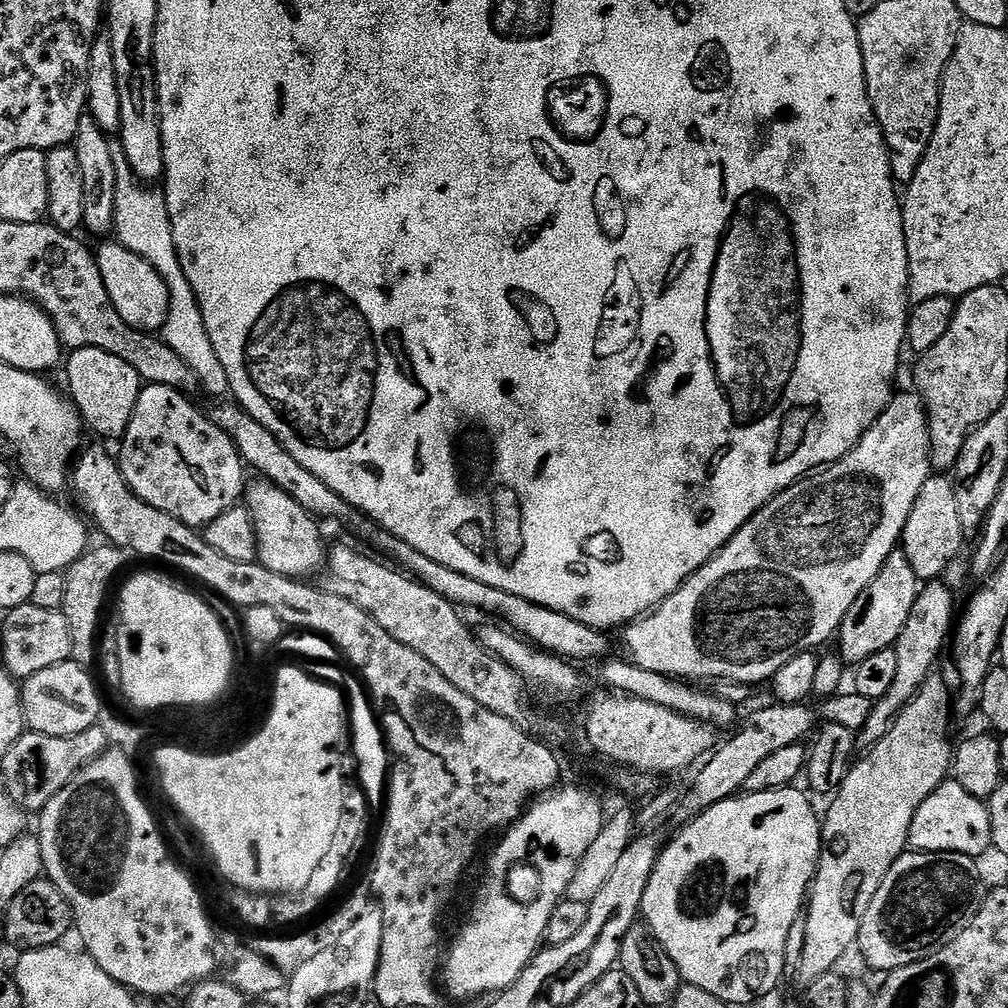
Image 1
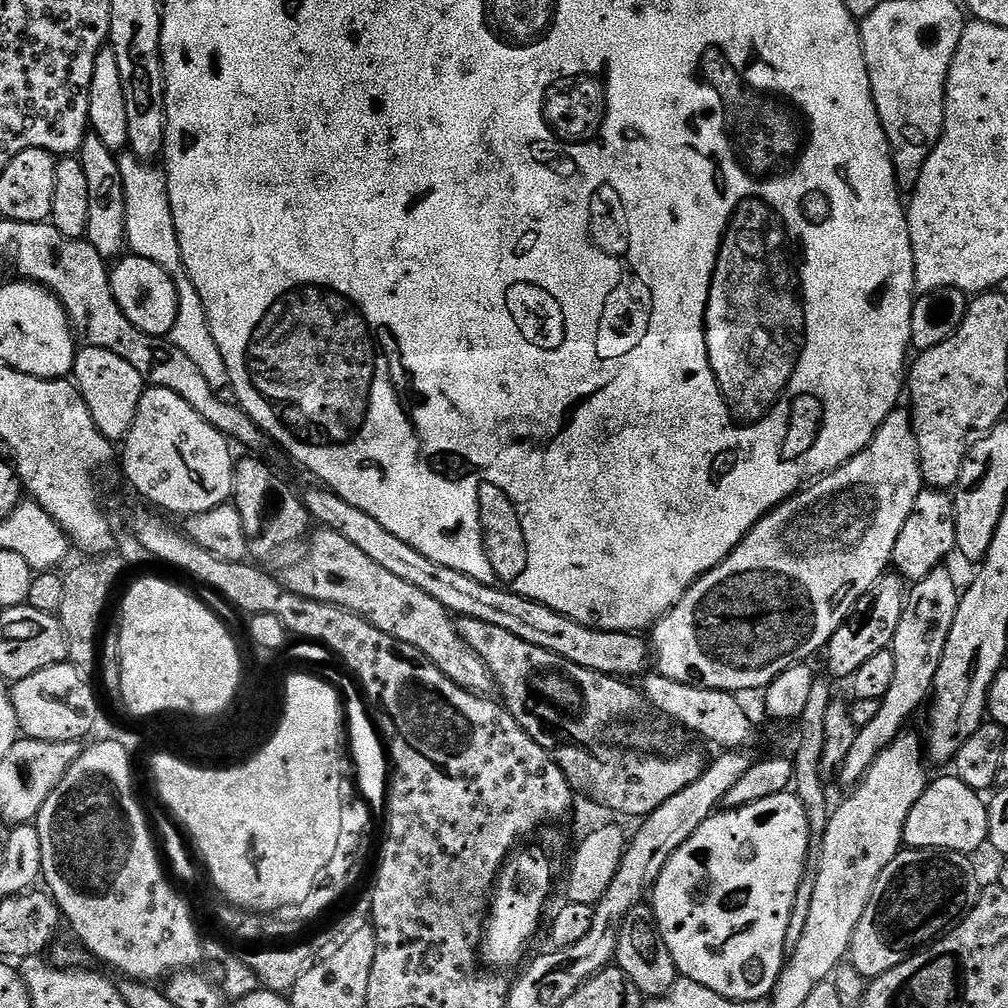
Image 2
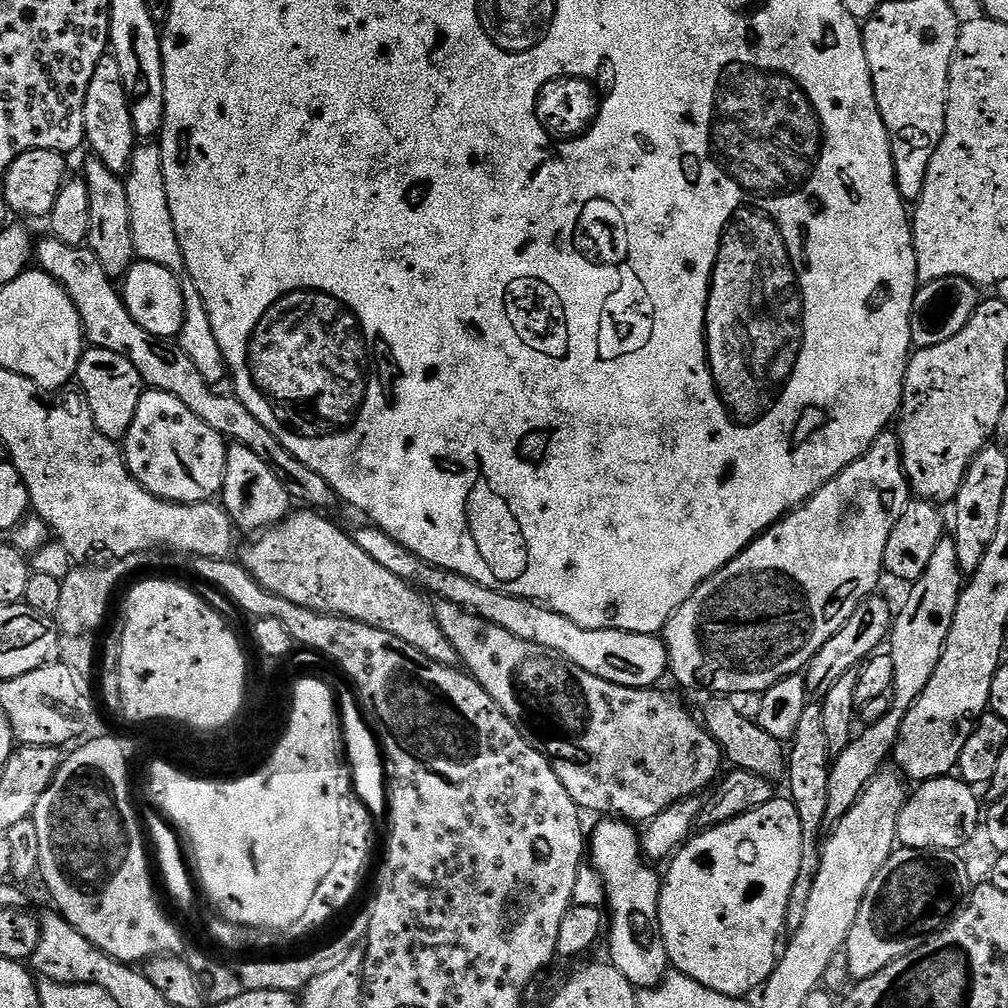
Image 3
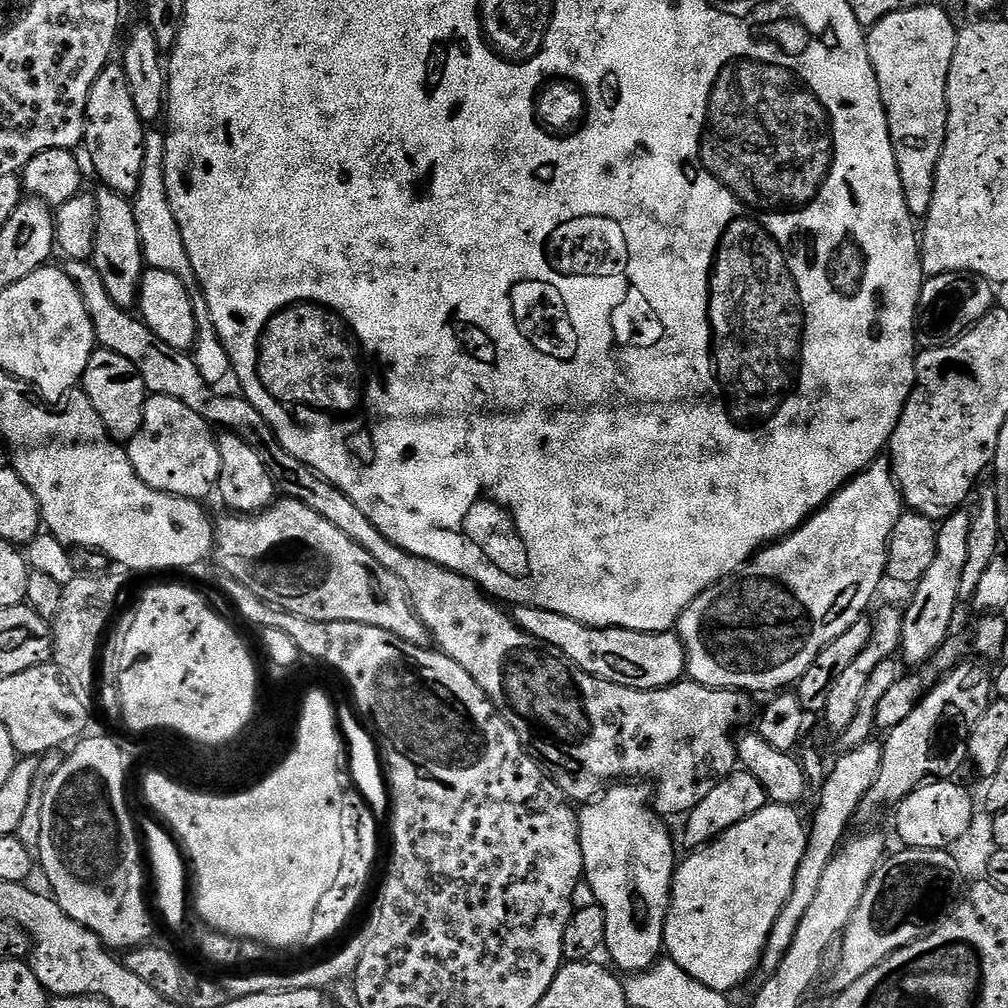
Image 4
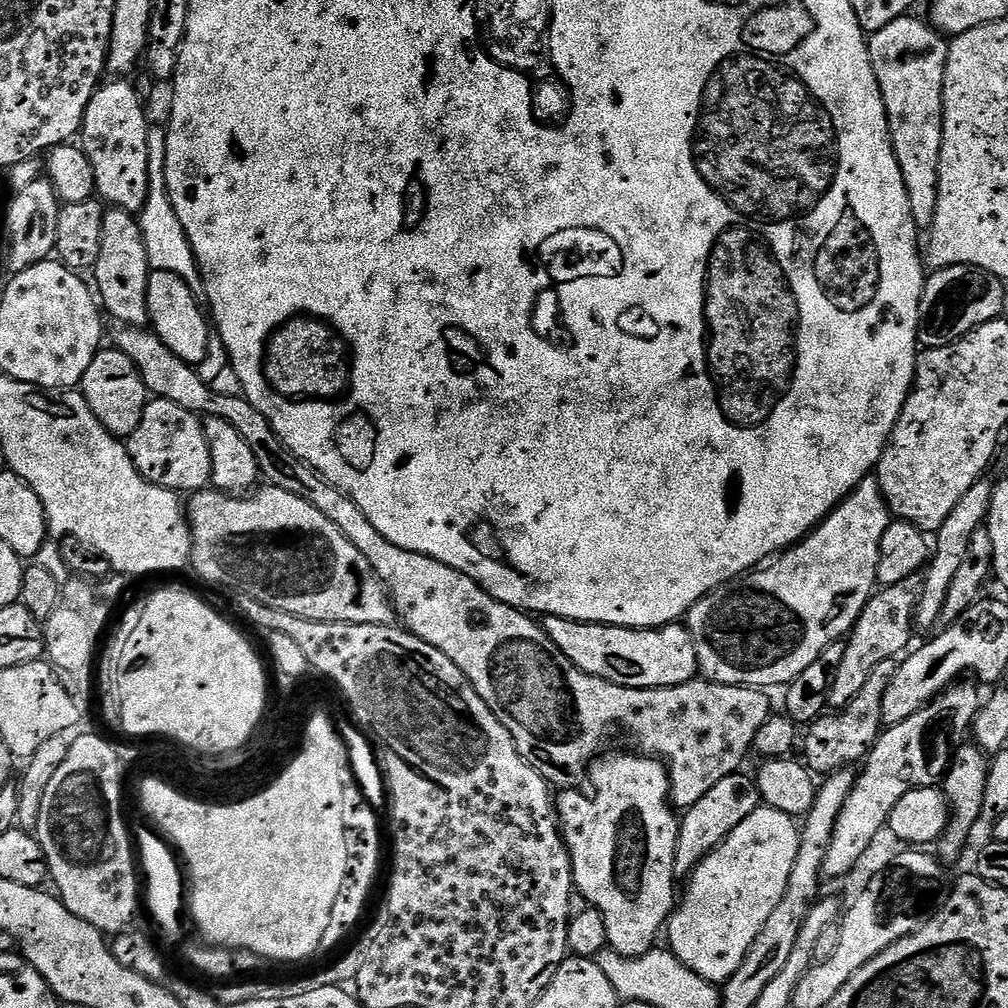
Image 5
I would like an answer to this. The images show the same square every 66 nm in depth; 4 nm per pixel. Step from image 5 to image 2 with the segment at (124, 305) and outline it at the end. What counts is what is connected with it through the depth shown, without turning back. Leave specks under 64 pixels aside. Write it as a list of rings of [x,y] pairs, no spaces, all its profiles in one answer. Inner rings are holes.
[[[95,134],[84,137],[78,153],[82,170],[86,172],[86,183],[90,193],[90,222],[86,222],[84,236],[102,254],[105,261],[112,262],[125,251],[126,206],[122,190],[122,174],[117,153],[111,152]]]

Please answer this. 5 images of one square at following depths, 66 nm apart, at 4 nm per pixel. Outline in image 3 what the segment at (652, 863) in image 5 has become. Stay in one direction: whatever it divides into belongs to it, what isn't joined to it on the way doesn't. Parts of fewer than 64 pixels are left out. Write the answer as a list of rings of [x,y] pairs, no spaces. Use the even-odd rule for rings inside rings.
[[[604,818],[596,829],[590,832],[590,864],[596,869],[605,886],[606,908],[610,913],[610,923],[606,928],[606,942],[608,940],[608,952],[610,962],[626,978],[632,987],[653,988],[664,981],[670,971],[668,951],[664,945],[664,939],[660,933],[660,885],[661,877],[651,863],[642,855],[642,836],[639,831],[635,832],[631,823],[619,818]]]

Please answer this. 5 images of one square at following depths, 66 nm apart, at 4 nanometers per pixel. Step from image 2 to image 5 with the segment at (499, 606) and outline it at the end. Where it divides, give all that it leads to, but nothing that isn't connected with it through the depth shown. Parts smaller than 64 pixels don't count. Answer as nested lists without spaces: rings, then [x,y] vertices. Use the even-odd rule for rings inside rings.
[[[545,616],[542,620],[546,634],[570,658],[578,670],[594,674],[606,682],[631,688],[673,688],[697,679],[698,665],[692,636],[683,623],[665,624],[662,628],[619,628],[613,624],[587,624],[577,620],[567,620],[557,616]]]

